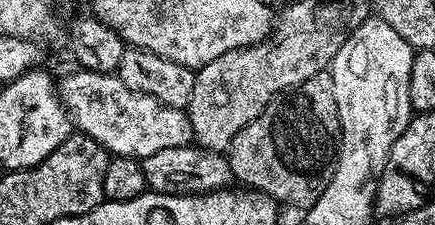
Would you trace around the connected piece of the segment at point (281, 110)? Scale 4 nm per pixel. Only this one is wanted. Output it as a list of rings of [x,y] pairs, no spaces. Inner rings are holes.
[[[330,74],[314,75],[309,81],[301,81],[301,85],[291,87],[264,109],[259,116],[227,146],[225,152],[231,174],[240,179],[242,186],[254,191],[261,191],[280,205],[288,203],[291,207],[306,209],[312,207],[325,193],[329,181],[333,177],[335,157],[339,150],[339,118],[337,117],[337,101],[333,97],[333,81]]]

